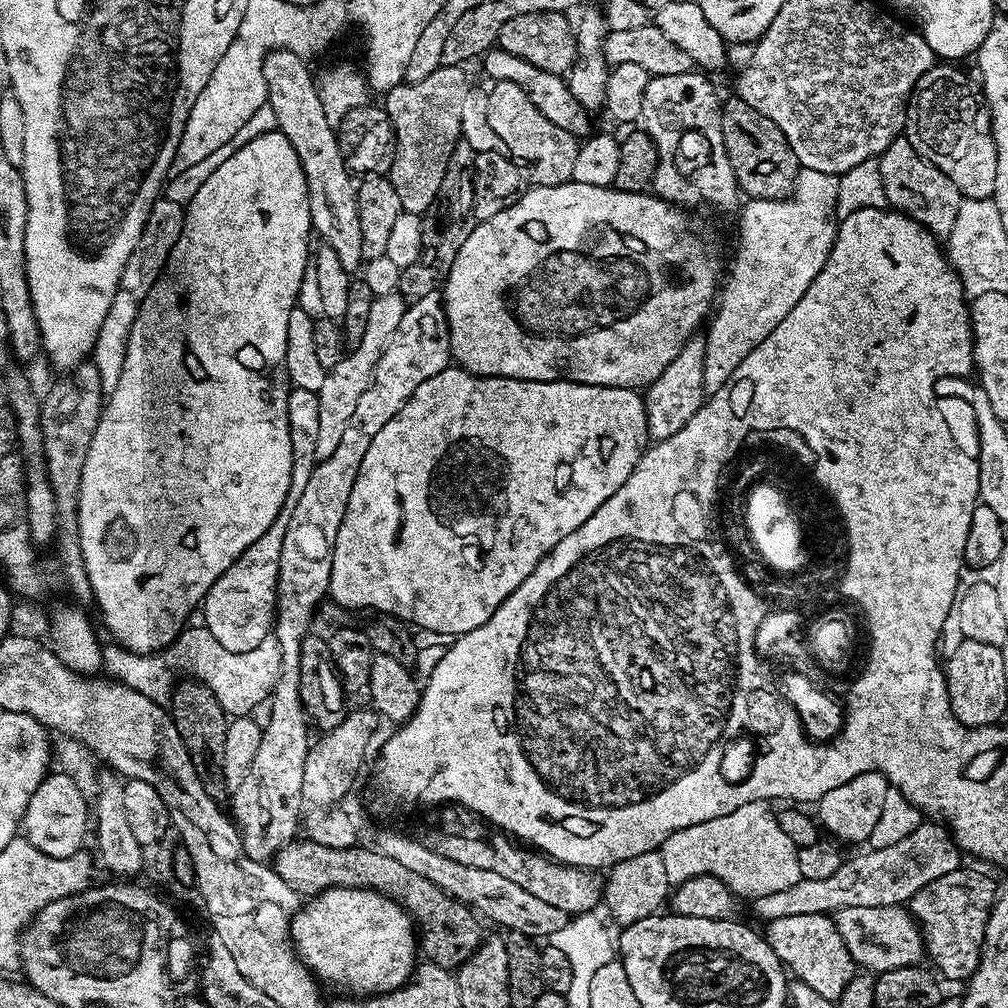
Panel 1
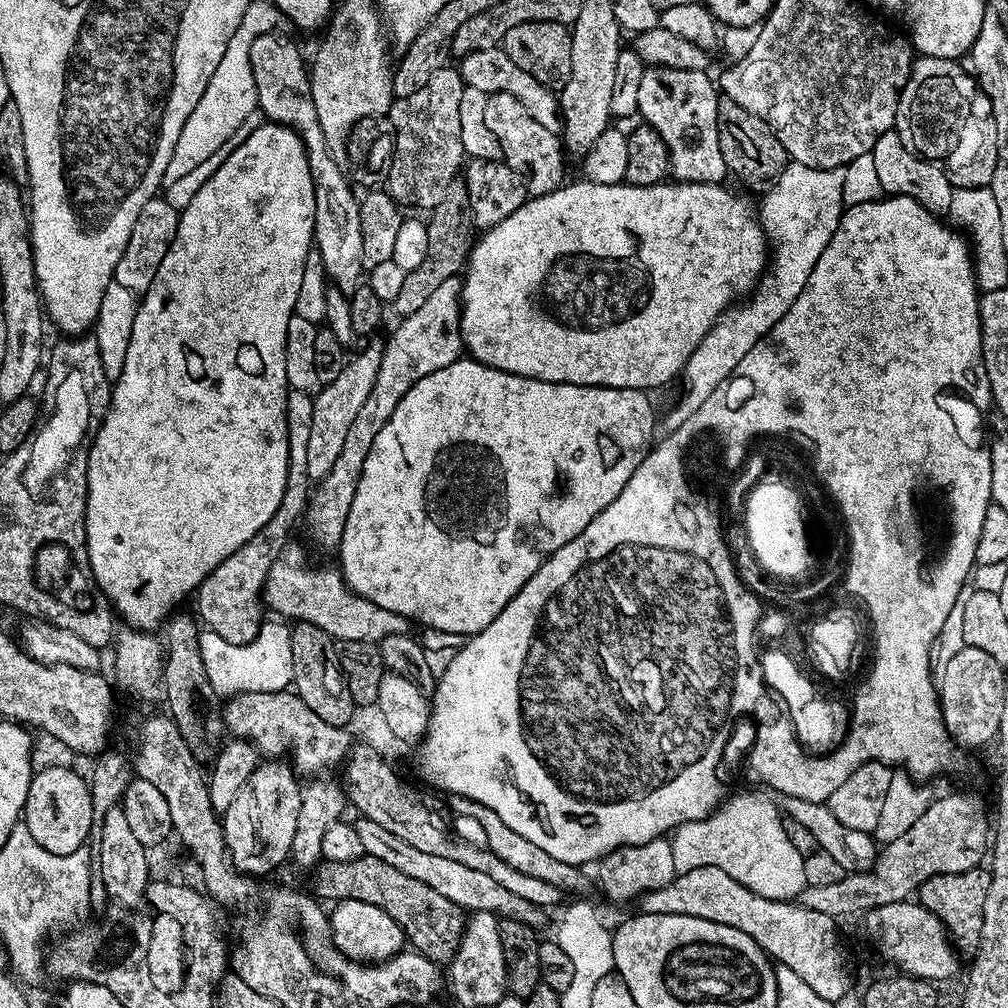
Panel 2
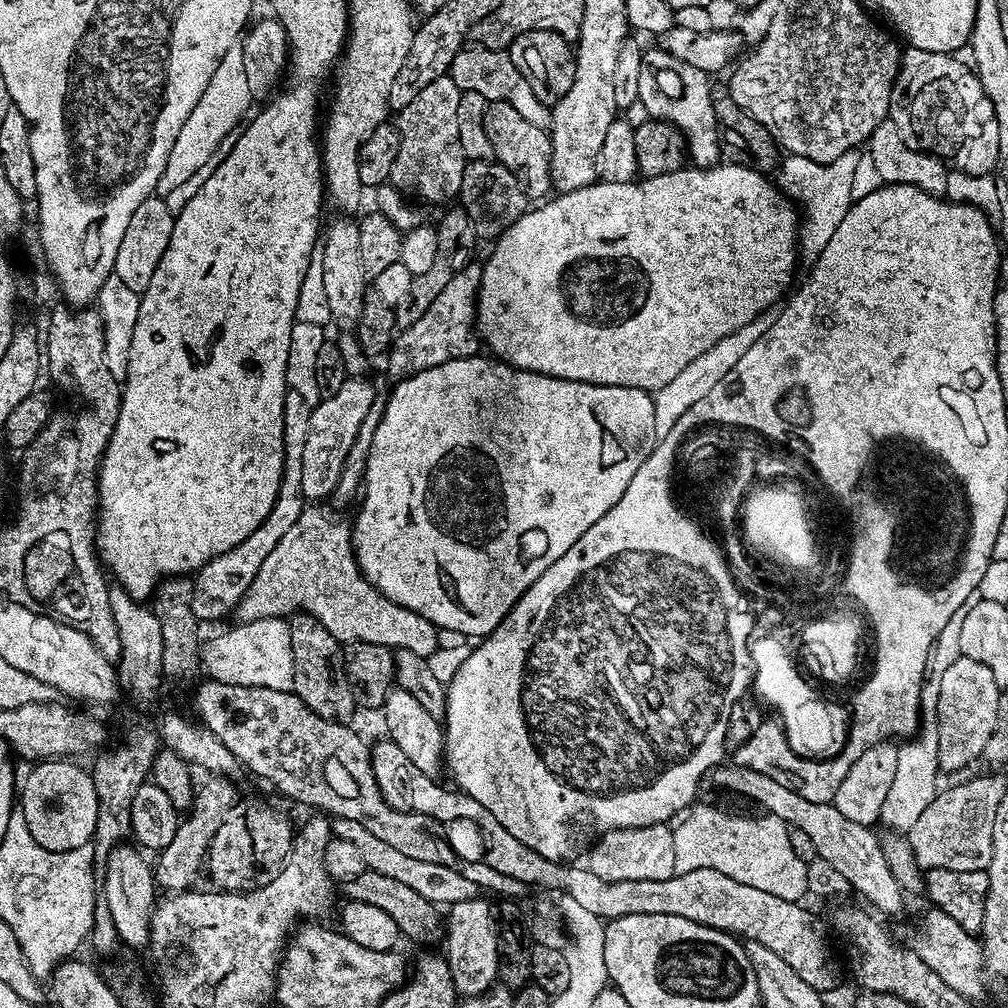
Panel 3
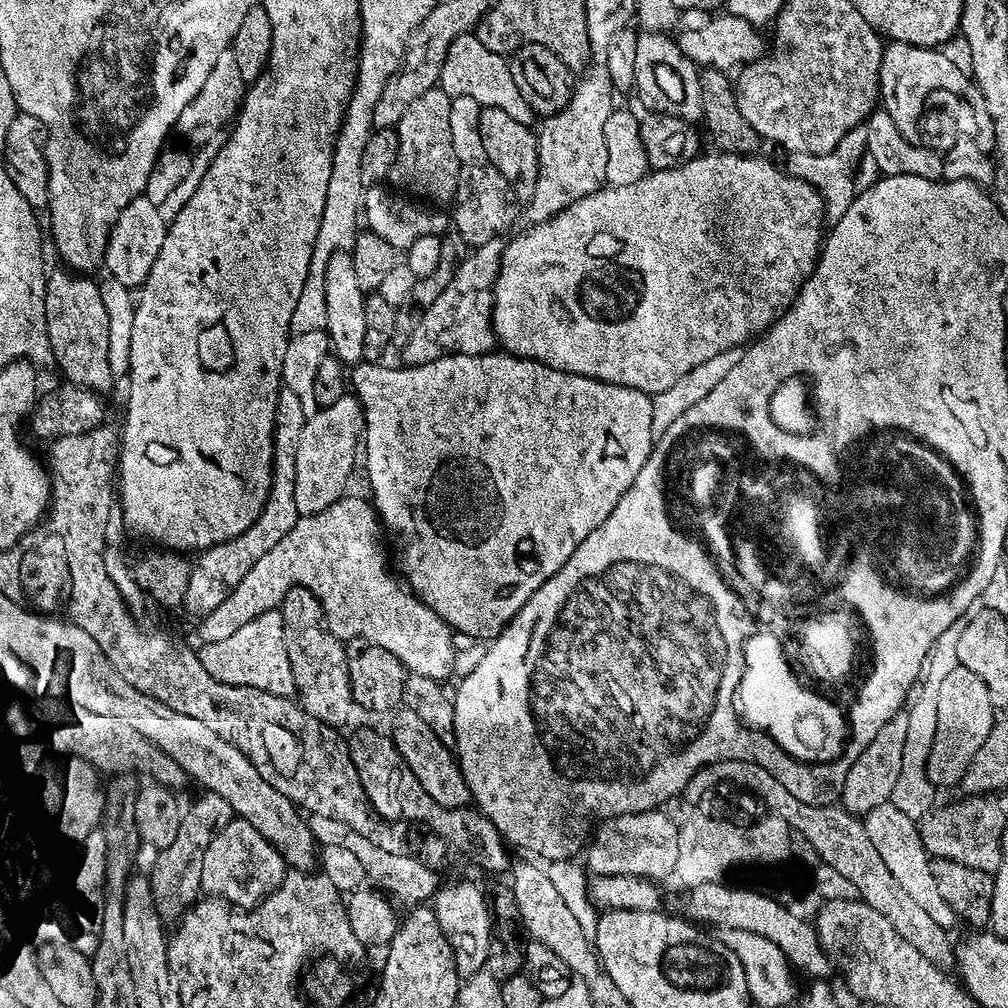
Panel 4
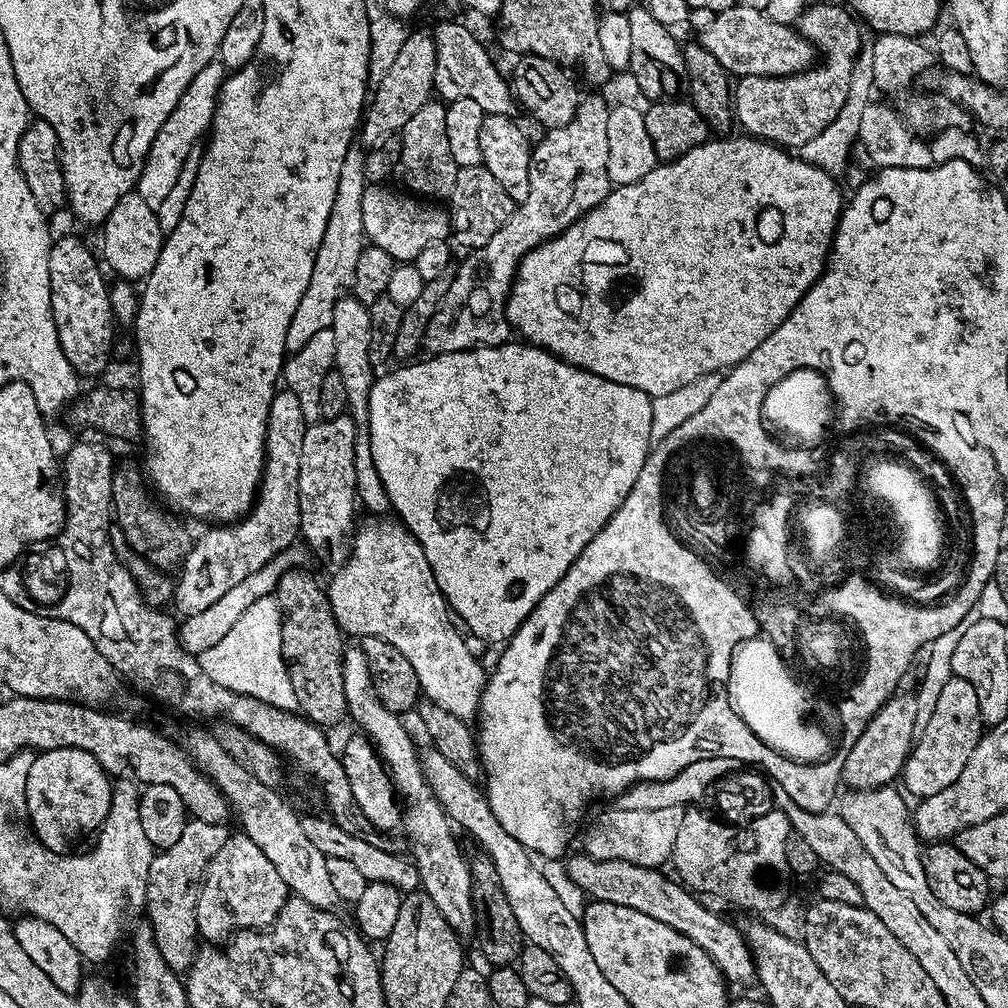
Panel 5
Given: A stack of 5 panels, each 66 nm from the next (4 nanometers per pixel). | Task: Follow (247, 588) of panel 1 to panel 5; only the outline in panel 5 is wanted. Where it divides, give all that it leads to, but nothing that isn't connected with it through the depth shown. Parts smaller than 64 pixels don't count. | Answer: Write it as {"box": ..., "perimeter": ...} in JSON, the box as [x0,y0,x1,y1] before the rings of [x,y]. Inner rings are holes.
{"box":[174,390,305,617],"perimeter":[[[287,390],[277,391],[270,402],[268,429],[264,439],[264,477],[260,479],[260,490],[247,516],[225,523],[223,526],[212,526],[201,540],[193,543],[192,549],[184,557],[184,566],[175,577],[174,607],[181,617],[193,616],[207,610],[213,602],[218,602],[226,590],[231,590],[237,582],[242,582],[254,570],[262,570],[280,552],[293,547],[300,536],[300,503],[298,502],[298,466],[302,466],[302,438],[305,430],[304,415],[298,398]]]}

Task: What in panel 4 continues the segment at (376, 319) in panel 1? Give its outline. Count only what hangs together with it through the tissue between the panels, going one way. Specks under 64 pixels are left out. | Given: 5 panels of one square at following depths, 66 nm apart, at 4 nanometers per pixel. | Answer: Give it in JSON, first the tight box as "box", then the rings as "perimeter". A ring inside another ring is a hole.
{"box":[294,394,364,516],"perimeter":[[[345,394],[332,406],[317,407],[313,416],[302,426],[302,439],[298,442],[296,481],[294,481],[294,506],[301,516],[313,516],[338,502],[349,491],[348,479],[352,476],[352,467],[358,464],[358,449],[364,434],[364,407],[355,395]]]}

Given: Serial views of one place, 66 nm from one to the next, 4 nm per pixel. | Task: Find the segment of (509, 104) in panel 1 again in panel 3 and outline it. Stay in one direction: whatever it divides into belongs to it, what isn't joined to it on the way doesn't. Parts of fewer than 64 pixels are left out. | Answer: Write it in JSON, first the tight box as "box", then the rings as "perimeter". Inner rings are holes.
{"box":[484,100,552,201],"perimeter":[[[493,100],[487,105],[484,124],[486,137],[493,147],[495,159],[516,175],[518,182],[524,187],[524,195],[528,197],[529,201],[543,201],[552,188],[552,175],[550,174],[551,135],[545,129],[533,126],[531,122],[526,122],[526,118],[522,118],[522,114],[518,114],[518,110],[514,110],[514,106],[501,100]]]}

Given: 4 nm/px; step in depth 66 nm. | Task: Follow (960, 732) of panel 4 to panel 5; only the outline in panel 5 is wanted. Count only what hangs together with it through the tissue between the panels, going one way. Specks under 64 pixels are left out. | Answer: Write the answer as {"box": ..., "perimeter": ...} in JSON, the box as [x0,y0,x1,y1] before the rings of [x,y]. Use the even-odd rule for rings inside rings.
{"box":[902,676,981,798],"perimeter":[[[953,676],[946,682],[946,686],[942,686],[938,706],[930,714],[930,722],[926,722],[926,726],[915,737],[912,751],[904,763],[902,781],[906,792],[908,787],[907,795],[923,798],[938,794],[938,790],[946,790],[946,786],[950,786],[950,782],[962,774],[966,762],[970,762],[970,754],[974,754],[974,746],[978,746],[981,735],[978,694],[970,682],[961,676]]]}

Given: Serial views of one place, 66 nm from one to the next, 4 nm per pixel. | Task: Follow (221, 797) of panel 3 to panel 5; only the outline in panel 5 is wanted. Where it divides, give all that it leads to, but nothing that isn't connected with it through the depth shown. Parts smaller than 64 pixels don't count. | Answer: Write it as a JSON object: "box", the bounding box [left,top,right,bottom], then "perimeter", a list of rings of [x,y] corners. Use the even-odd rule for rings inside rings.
{"box":[146,819,230,974],"perimeter":[[[189,819],[178,842],[174,842],[174,846],[157,851],[150,862],[146,920],[152,926],[154,942],[162,958],[177,974],[183,973],[192,965],[192,959],[198,951],[196,903],[200,897],[204,872],[208,869],[208,864],[228,840],[230,835],[228,827],[227,823],[215,824]]]}

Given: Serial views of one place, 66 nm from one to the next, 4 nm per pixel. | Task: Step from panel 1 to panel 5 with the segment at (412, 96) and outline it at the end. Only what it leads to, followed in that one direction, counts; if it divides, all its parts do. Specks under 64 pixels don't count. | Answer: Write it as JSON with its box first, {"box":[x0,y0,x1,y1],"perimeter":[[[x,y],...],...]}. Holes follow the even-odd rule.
{"box":[395,102,457,202],"perimeter":[[[429,102],[408,122],[399,133],[402,142],[402,158],[398,158],[395,175],[405,184],[409,193],[432,202],[444,202],[454,190],[457,166],[450,154],[449,139],[446,136],[446,107],[440,102]]]}

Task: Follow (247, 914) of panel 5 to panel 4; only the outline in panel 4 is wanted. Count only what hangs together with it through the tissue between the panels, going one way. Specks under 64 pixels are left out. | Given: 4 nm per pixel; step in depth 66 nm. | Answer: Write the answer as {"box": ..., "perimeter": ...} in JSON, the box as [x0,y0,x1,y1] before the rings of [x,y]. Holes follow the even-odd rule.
{"box":[201,818,286,910],"perimeter":[[[234,818],[226,826],[226,830],[219,832],[206,846],[206,854],[202,854],[202,882],[201,889],[209,897],[219,898],[240,910],[256,907],[260,901],[269,896],[284,880],[286,865],[284,857],[275,846],[250,822]]]}

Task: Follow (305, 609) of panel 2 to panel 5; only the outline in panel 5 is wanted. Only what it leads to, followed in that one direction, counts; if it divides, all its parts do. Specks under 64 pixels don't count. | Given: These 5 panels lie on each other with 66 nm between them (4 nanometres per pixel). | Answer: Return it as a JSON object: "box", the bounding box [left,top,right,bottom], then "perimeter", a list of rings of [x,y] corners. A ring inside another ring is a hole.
{"box":[178,514,486,721],"perimeter":[[[376,514],[367,518],[361,524],[359,521],[351,537],[345,564],[326,584],[336,624],[349,637],[377,636],[382,642],[390,642],[414,666],[420,691],[427,699],[450,714],[471,721],[478,712],[486,668],[484,672],[459,630],[452,625],[453,617],[446,611],[444,595],[415,535],[399,519],[384,520],[388,518]],[[291,547],[280,552],[273,560],[266,562],[266,566],[262,566],[262,570],[254,570],[254,574],[242,578],[242,582],[237,582],[231,590],[226,590],[226,594],[222,594],[222,598],[218,598],[218,602],[213,602],[207,610],[202,610],[193,616],[183,617],[178,628],[182,647],[195,654],[210,650],[210,646],[214,646],[229,632],[234,626],[234,622],[238,622],[238,618],[242,618],[242,614],[251,604],[258,602],[258,598],[272,596],[275,593],[278,582],[284,577],[284,573],[301,563],[300,556],[296,551],[295,547]]]}

